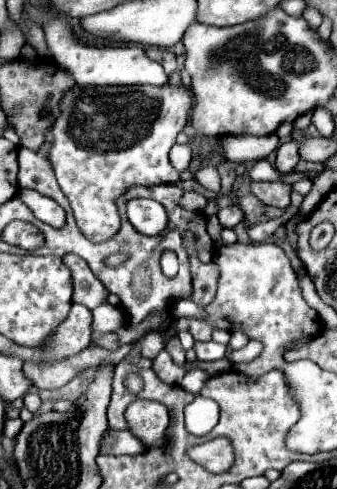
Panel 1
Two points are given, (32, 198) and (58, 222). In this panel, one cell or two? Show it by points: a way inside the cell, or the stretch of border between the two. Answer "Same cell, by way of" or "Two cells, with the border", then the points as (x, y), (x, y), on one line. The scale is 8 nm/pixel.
Same cell, by way of (44, 209)

